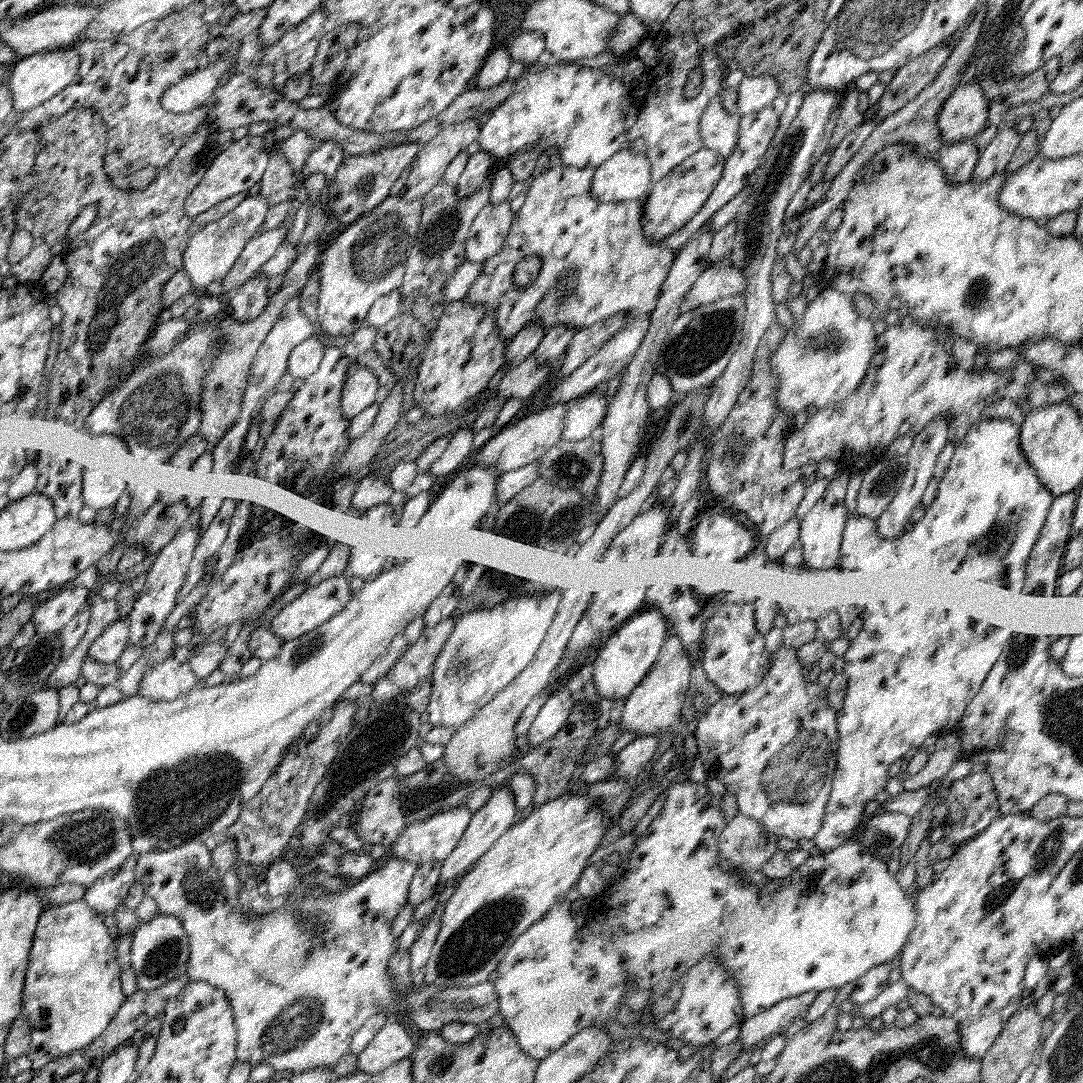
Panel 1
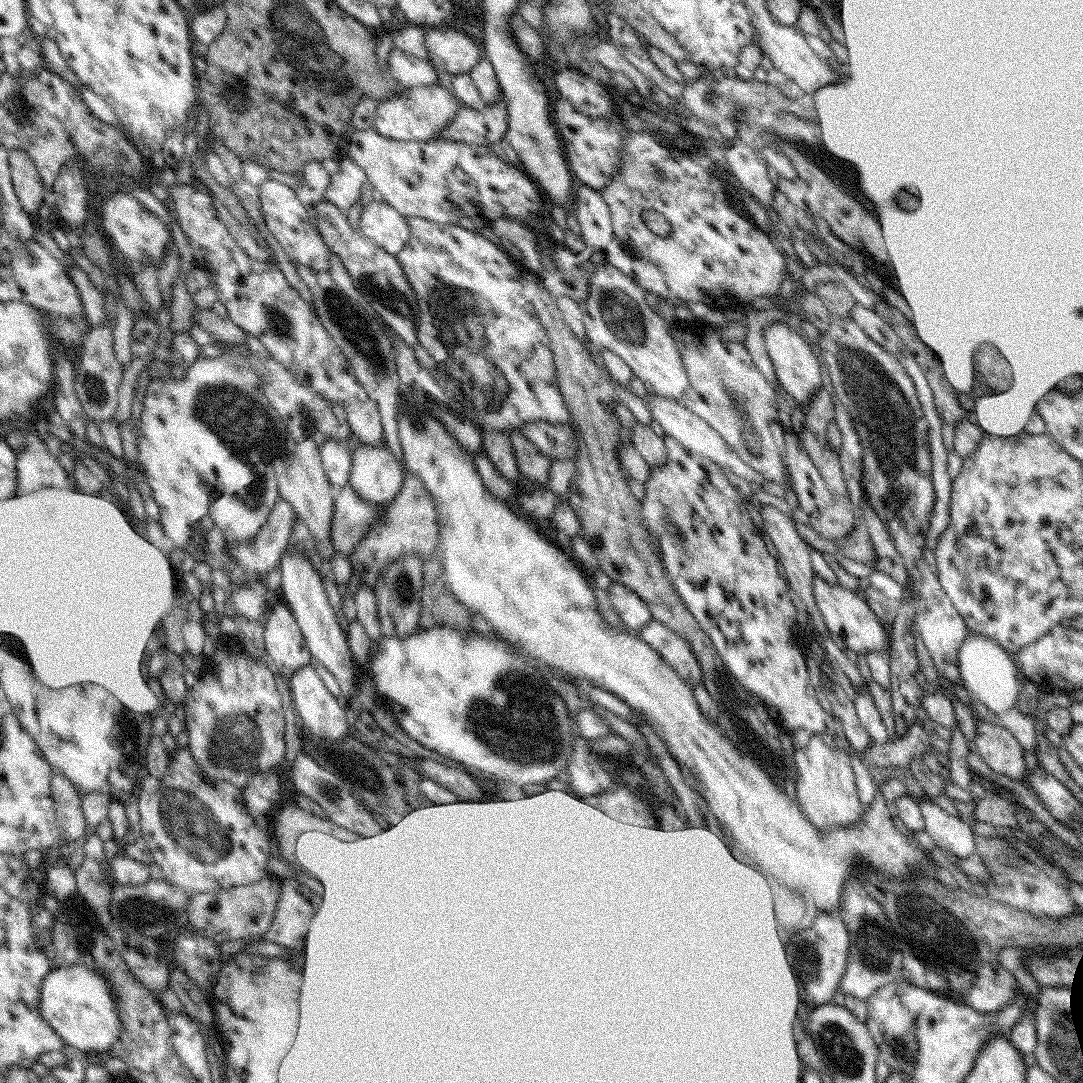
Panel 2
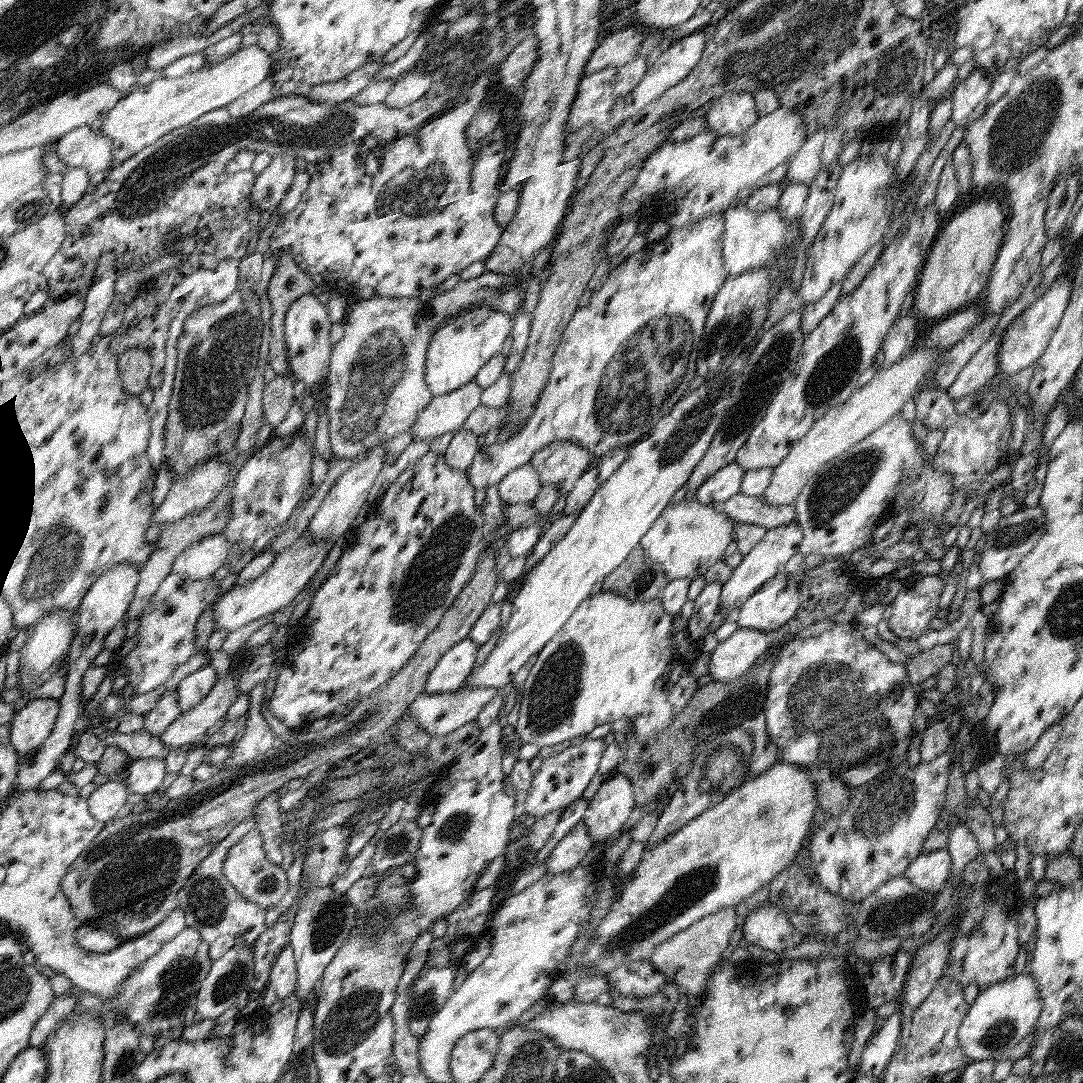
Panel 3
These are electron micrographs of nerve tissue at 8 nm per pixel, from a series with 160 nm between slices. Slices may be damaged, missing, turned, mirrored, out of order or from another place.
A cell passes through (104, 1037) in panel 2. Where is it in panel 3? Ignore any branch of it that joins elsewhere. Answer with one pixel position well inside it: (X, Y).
(1005, 1014)

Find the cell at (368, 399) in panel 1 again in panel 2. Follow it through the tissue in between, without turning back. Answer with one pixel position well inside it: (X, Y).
(645, 440)

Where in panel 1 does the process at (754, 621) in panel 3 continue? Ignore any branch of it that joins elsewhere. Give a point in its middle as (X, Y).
(720, 541)

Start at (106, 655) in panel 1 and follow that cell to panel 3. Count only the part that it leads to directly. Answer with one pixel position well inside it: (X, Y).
(192, 690)

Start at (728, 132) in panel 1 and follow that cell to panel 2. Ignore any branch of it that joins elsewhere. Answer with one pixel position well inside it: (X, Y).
(344, 190)

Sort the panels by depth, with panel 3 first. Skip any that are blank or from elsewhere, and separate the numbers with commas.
3, 2, 1

